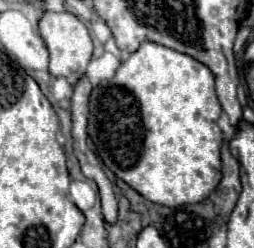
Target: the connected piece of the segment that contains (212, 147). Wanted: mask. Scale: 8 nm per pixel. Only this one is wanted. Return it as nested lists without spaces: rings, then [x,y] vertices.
[[[144,41],[110,81],[92,91],[88,135],[116,177],[152,203],[176,207],[204,201],[220,183],[220,113],[214,75],[204,63]]]

